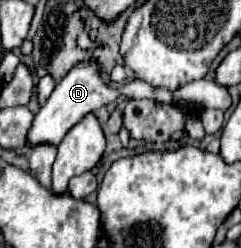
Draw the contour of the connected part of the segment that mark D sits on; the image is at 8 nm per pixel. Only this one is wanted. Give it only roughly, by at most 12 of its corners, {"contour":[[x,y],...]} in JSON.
{"contour":[[96,60],[78,62],[28,132],[30,146],[66,132],[118,98]]}

